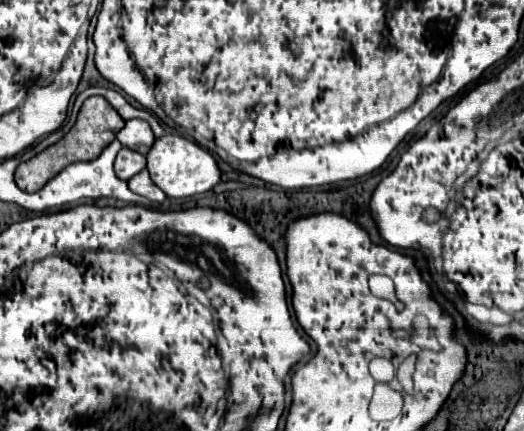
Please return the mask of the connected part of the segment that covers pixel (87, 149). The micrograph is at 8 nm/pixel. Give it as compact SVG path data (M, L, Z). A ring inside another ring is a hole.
M90 97L84 101L76 125L54 145L50 145L48 149L44 149L42 153L38 153L36 157L24 161L18 169L16 169L16 185L26 191L26 193L36 193L40 191L52 177L56 177L66 165L76 163L76 161L88 161L88 159L96 159L106 145L110 145L116 139L116 133L124 127L124 119L116 113L116 109L112 109L108 105L108 101L104 97Z

